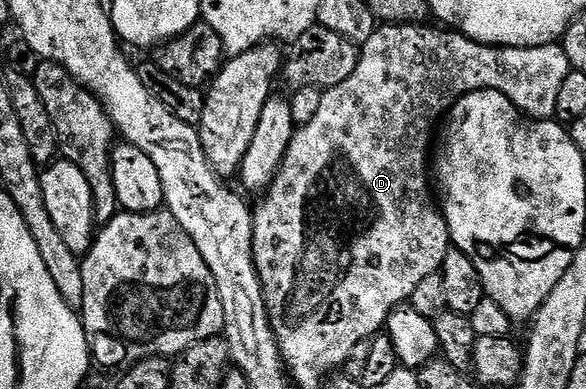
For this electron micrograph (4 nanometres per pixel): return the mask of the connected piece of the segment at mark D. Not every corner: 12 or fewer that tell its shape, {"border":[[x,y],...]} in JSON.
{"border":[[384,24],[293,133],[252,255],[289,367],[381,333],[448,225],[432,129],[548,120],[563,45]]}

